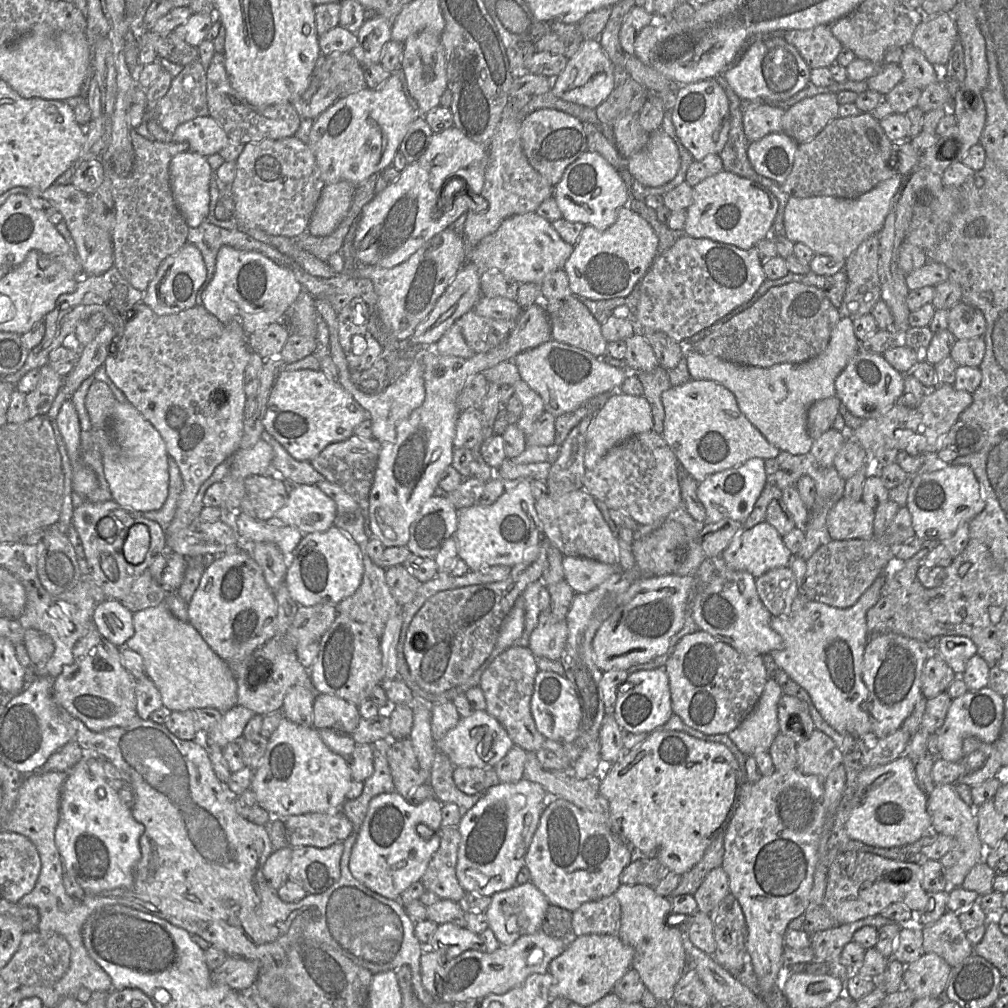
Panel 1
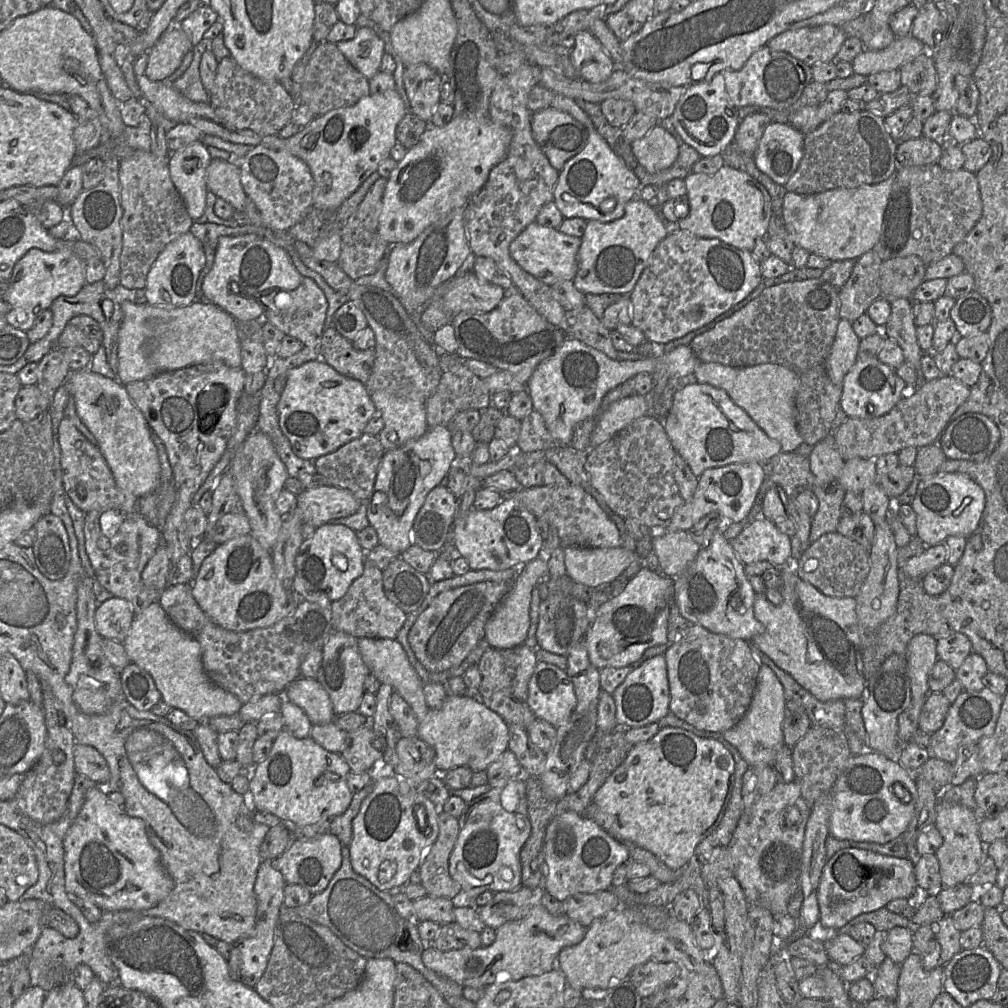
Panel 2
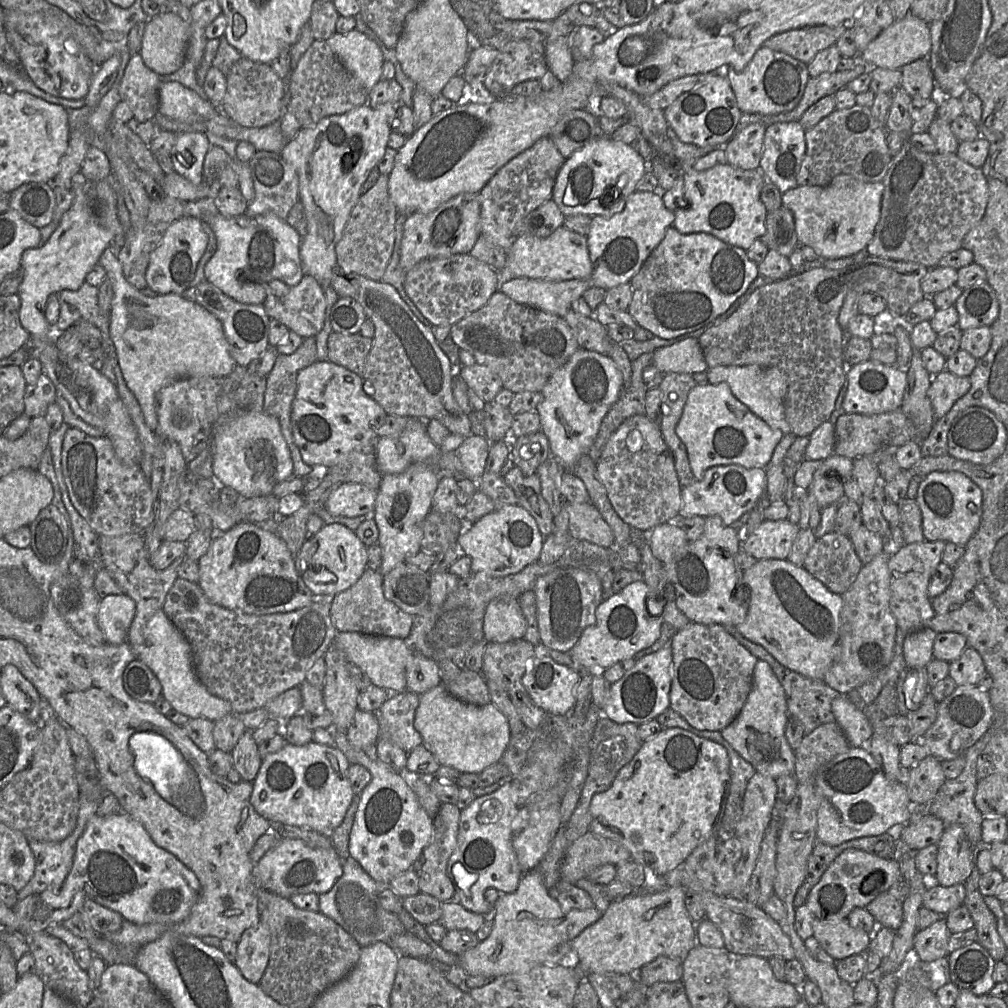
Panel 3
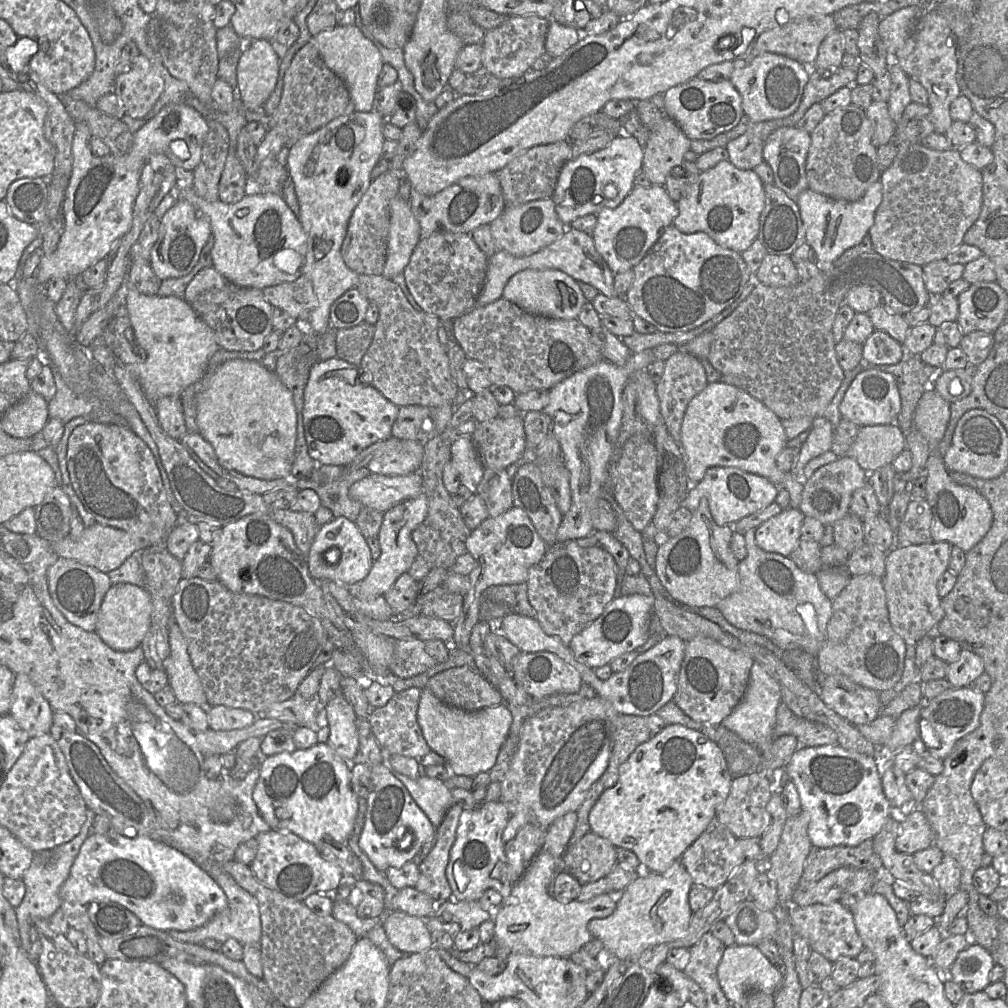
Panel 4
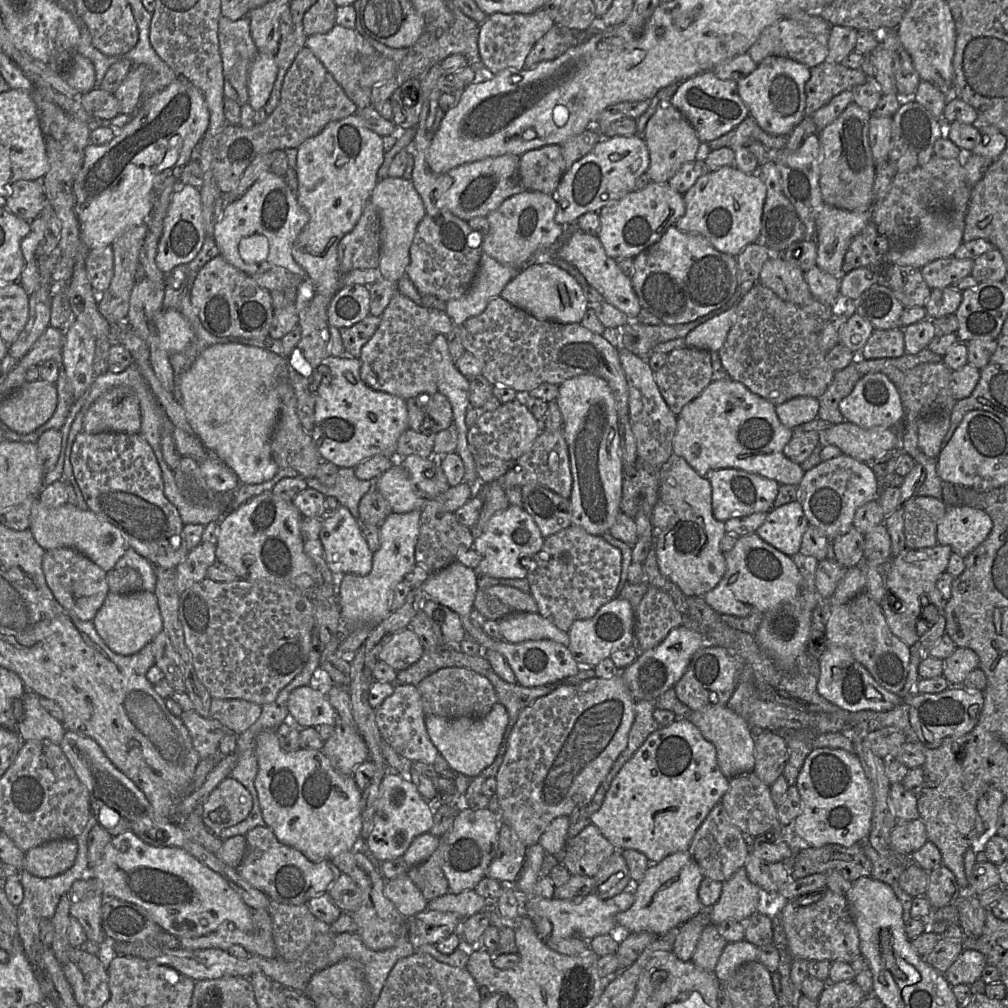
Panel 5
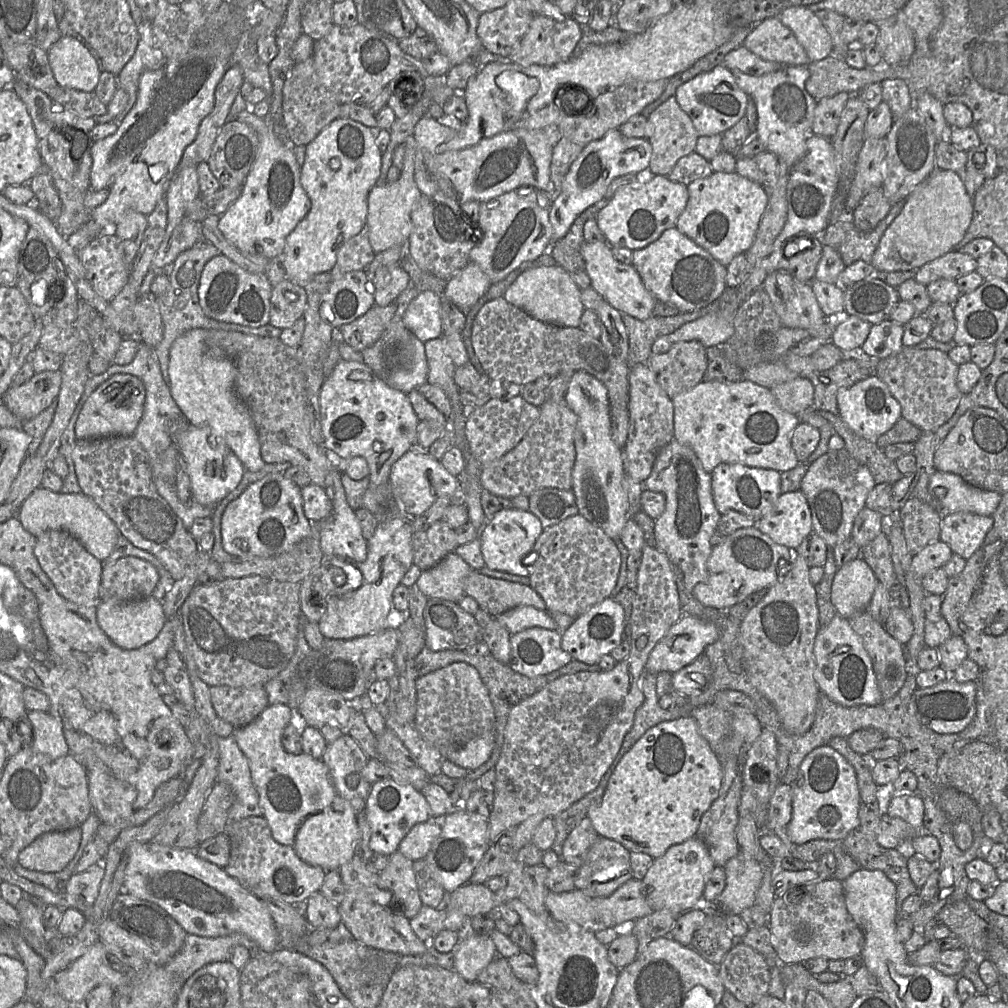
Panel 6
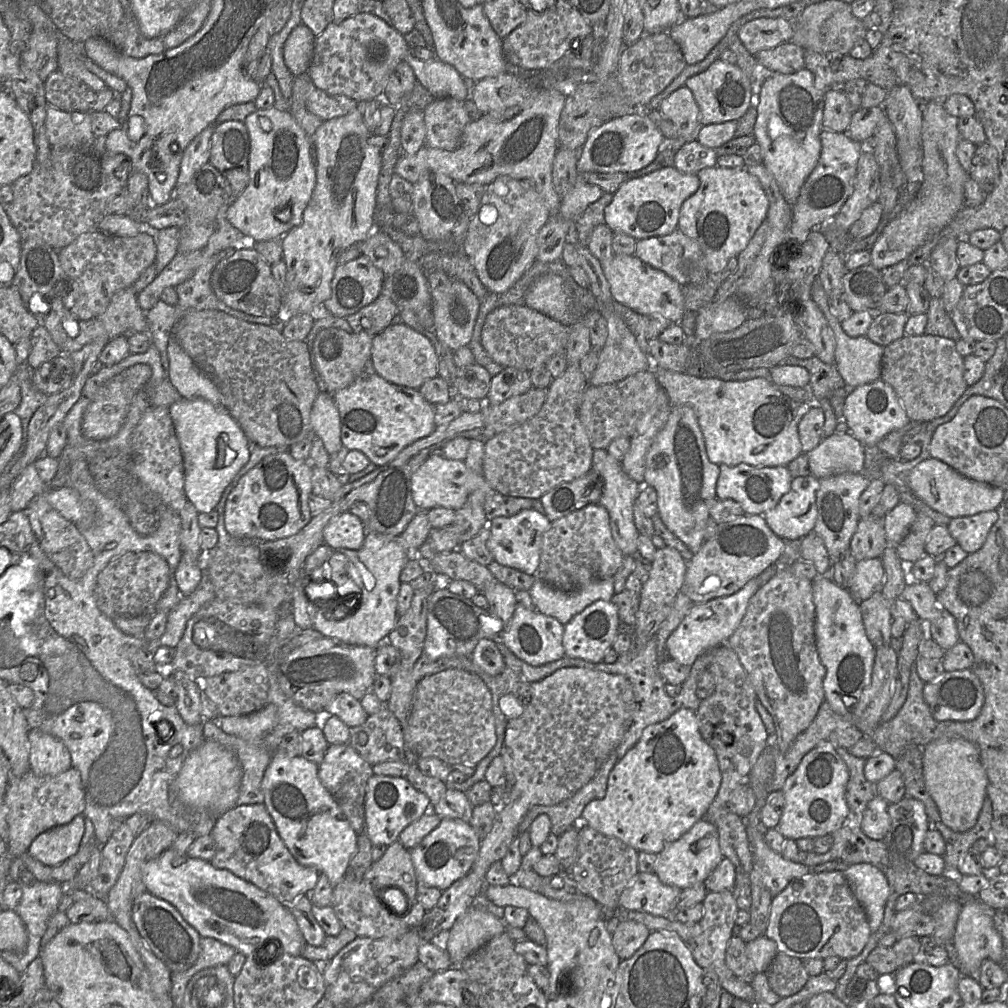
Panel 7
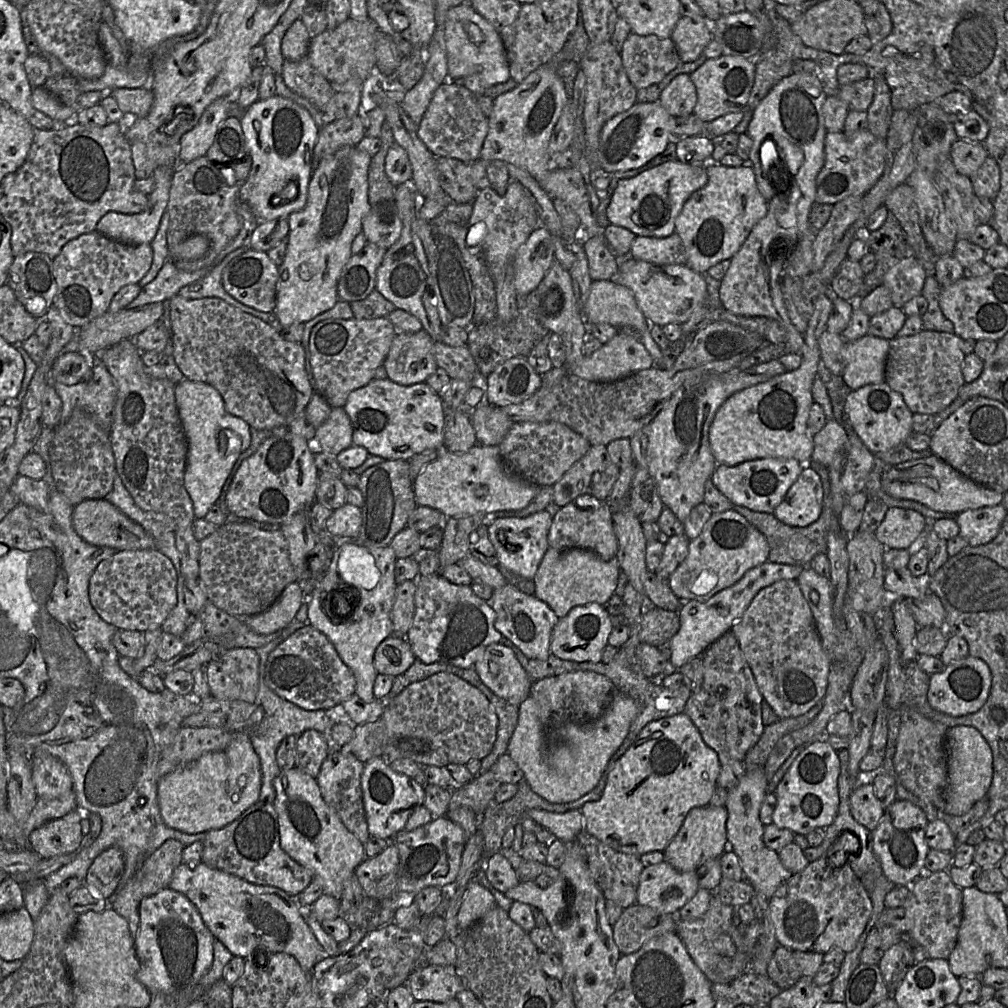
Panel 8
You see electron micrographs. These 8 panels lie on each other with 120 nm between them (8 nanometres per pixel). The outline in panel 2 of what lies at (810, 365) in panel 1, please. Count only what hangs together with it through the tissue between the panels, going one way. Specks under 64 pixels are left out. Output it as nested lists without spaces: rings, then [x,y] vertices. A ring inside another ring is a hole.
[[[841,319],[826,359],[826,371],[833,384],[842,387],[845,375],[857,361],[860,340],[851,322]],[[698,362],[693,374],[697,383],[723,389],[771,439],[780,443],[783,452],[794,452],[802,443],[796,422],[795,398],[800,381],[797,374],[779,364],[732,367],[714,362]]]

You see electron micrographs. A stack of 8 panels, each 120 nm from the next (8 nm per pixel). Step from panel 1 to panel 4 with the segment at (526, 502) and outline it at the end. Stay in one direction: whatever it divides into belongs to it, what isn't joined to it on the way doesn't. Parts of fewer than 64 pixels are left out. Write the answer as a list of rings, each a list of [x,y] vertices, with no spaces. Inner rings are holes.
[[[515,506],[497,517],[488,517],[471,531],[466,540],[466,550],[475,558],[476,566],[467,576],[469,589],[464,595],[462,613],[454,621],[453,646],[468,650],[471,631],[480,621],[483,592],[494,585],[526,583],[528,570],[541,561],[547,547],[525,511]]]

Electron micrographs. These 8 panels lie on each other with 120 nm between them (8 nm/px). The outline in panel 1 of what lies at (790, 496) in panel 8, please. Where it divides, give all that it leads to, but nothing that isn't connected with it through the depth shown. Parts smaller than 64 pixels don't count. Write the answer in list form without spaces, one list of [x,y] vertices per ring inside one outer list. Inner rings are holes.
[[[764,521],[741,530],[721,557],[730,568],[748,572],[757,578],[771,569],[789,566],[792,553],[777,530]]]

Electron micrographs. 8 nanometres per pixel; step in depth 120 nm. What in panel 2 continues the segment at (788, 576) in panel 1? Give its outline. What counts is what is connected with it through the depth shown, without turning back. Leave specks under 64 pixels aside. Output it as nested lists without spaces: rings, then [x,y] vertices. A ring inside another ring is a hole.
[[[766,561],[756,562],[745,565],[744,572],[755,593],[766,595],[774,605],[781,604],[783,580],[778,566]]]

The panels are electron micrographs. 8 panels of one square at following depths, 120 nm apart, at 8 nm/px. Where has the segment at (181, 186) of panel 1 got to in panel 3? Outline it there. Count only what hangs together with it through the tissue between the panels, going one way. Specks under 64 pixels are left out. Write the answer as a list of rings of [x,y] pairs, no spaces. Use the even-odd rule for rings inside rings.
[[[201,132],[177,133],[177,141],[170,157],[177,174],[194,185],[203,182],[203,163],[210,148],[206,134]]]

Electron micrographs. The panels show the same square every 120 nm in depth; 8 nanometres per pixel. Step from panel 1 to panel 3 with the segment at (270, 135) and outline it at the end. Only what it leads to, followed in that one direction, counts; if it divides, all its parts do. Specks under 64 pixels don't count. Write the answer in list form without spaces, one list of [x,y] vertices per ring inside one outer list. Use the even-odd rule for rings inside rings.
[[[242,57],[232,65],[226,80],[227,90],[220,107],[233,121],[244,127],[257,128],[267,126],[280,118],[284,83],[270,65]]]

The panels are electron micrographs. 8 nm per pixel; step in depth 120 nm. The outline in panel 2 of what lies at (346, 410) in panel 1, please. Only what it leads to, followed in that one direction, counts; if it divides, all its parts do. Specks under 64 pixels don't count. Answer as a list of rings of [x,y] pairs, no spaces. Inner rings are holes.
[[[322,359],[291,369],[278,403],[279,425],[294,453],[313,461],[359,438],[376,412],[366,384],[340,374]]]

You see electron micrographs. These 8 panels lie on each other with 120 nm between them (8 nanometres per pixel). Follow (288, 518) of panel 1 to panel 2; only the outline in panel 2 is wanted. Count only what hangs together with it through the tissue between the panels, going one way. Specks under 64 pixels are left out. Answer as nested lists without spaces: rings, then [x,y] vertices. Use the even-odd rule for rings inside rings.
[[[320,486],[307,488],[298,495],[295,509],[299,510],[303,524],[318,528],[334,519],[353,515],[360,502],[350,490],[336,486]]]

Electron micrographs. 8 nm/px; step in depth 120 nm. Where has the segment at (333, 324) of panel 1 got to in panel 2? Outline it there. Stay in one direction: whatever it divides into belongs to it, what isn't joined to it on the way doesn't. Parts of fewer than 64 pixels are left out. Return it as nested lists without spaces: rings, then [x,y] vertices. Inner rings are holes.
[[[382,390],[370,392],[370,397],[377,413],[384,420],[384,428],[378,438],[385,451],[397,449],[411,440],[418,439],[429,429],[425,402],[404,400]]]

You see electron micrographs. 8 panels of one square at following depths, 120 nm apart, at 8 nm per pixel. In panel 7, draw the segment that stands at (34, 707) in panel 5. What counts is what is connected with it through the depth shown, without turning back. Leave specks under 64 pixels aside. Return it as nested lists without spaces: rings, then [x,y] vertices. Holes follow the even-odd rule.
[[[32,728],[28,741],[30,768],[37,776],[56,776],[72,767],[67,747],[55,736]]]

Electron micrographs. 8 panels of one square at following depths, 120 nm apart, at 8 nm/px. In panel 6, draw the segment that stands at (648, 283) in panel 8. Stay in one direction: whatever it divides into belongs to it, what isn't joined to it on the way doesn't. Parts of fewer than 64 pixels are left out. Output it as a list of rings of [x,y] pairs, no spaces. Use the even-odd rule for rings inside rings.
[[[585,241],[580,252],[585,263],[585,272],[591,280],[591,287],[605,301],[621,314],[627,314],[639,320],[646,320],[652,316],[657,301],[646,289],[639,273],[632,264],[624,264],[616,260],[611,246],[606,241],[593,243]]]

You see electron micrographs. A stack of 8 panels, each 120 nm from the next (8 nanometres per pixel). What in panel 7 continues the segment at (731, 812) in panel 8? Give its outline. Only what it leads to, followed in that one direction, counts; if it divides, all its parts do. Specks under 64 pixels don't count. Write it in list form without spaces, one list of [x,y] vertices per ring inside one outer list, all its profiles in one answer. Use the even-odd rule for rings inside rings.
[[[747,826],[746,833],[754,859],[762,869],[762,879],[772,897],[778,895],[791,881],[810,874],[812,870],[800,863],[791,862],[772,851],[765,842],[764,827]]]

